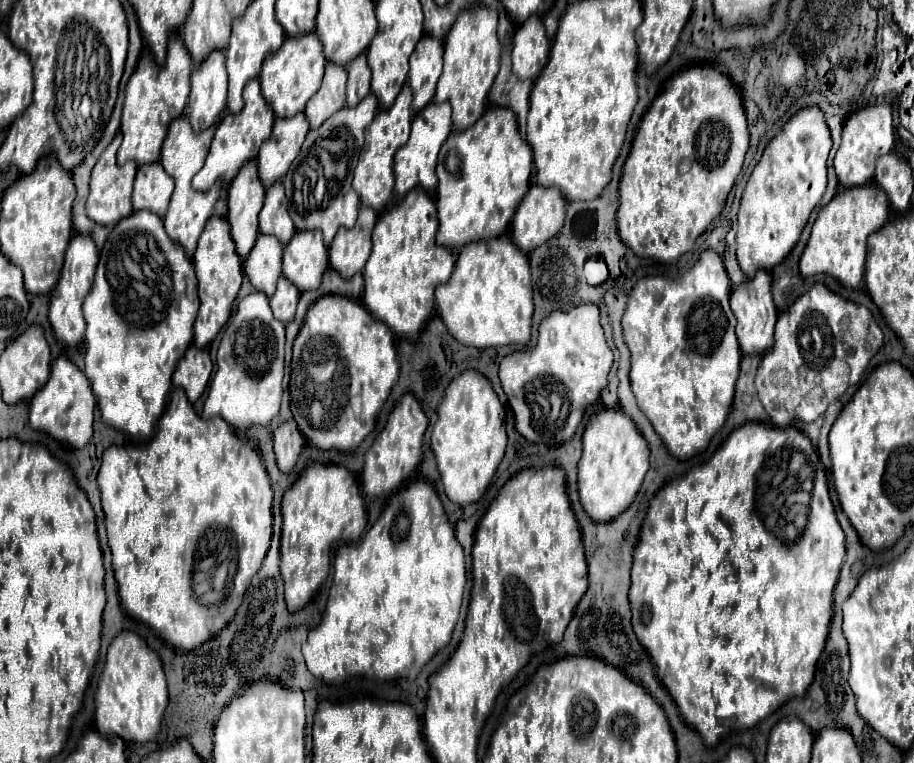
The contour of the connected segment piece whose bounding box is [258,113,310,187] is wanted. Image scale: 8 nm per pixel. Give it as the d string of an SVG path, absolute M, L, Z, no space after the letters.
M294 115L292 119L276 119L274 131L268 141L264 141L260 155L258 155L258 175L264 187L272 187L272 183L280 181L310 131L308 121L304 115Z

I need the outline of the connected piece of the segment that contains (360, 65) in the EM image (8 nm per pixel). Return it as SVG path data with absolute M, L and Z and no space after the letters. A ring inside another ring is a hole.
M362 53L346 67L348 71L348 107L356 107L370 93L370 67L366 63L366 55Z

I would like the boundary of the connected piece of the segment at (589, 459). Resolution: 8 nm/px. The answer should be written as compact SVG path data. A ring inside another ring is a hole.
M606 409L590 417L584 431L584 451L578 463L578 495L584 511L596 523L608 523L636 499L650 467L646 439L620 409Z

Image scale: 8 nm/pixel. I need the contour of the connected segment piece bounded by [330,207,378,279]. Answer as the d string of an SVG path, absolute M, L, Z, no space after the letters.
M362 207L358 221L352 229L340 229L330 245L330 267L336 267L344 279L364 271L364 263L372 253L372 227L378 213L370 207Z

